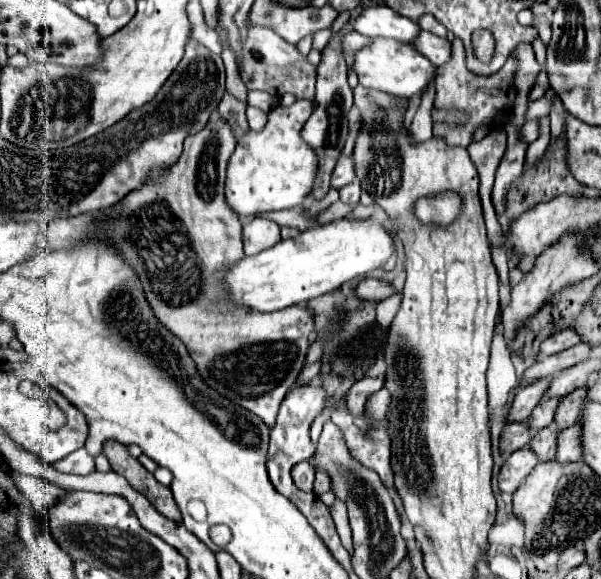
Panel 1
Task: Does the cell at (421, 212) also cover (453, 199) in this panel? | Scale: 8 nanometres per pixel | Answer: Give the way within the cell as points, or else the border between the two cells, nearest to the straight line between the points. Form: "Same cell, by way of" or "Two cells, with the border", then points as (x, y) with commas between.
Same cell, by way of (437, 213)

